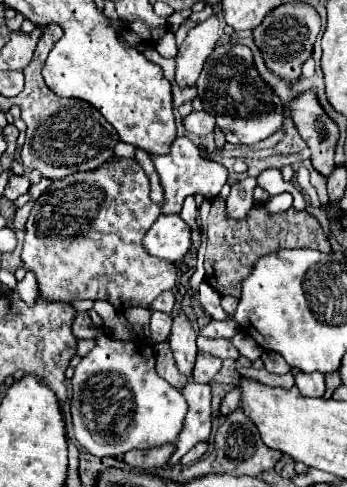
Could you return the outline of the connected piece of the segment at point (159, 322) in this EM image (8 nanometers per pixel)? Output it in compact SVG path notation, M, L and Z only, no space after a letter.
M152 311L152 321L150 321L150 331L152 331L152 339L154 343L160 343L164 339L168 339L170 329L172 327L172 317L168 313L162 311Z

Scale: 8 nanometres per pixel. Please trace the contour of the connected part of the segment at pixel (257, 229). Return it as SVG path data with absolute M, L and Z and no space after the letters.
M212 199L212 209L210 217L206 221L208 229L208 247L206 247L206 257L204 257L204 267L206 267L206 283L216 289L220 295L232 295L240 297L242 291L242 281L252 273L254 263L264 257L274 253L276 249L316 249L322 253L330 253L330 243L320 227L320 223L308 213L308 211L298 211L290 207L288 211L280 215L268 215L262 205L254 205L252 211L248 213L248 221L234 221L226 215L226 207L222 199Z

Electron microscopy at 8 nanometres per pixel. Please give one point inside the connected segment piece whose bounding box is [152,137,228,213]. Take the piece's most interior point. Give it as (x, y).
(183, 171)

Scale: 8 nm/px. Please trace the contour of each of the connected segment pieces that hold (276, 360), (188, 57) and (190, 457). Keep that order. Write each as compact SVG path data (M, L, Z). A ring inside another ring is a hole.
M264 351L262 353L262 361L264 361L264 369L270 371L270 373L276 373L276 375L284 375L290 371L288 363L284 363L284 359L276 353L270 353L270 351Z
M216 15L208 17L206 21L192 27L184 39L184 43L178 49L176 55L176 85L186 89L194 87L204 61L212 53L212 47L216 47L220 31L220 21Z
M196 443L182 459L180 459L180 463L182 465L190 465L192 461L196 461L196 459L200 459L204 455L204 443Z

